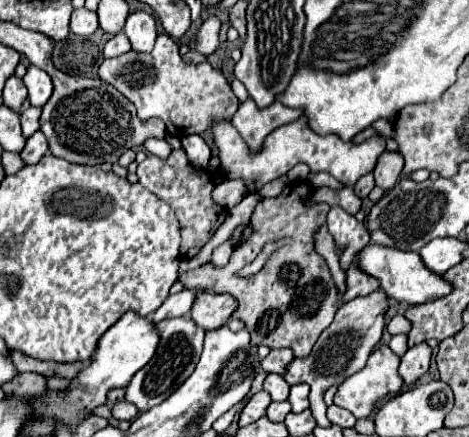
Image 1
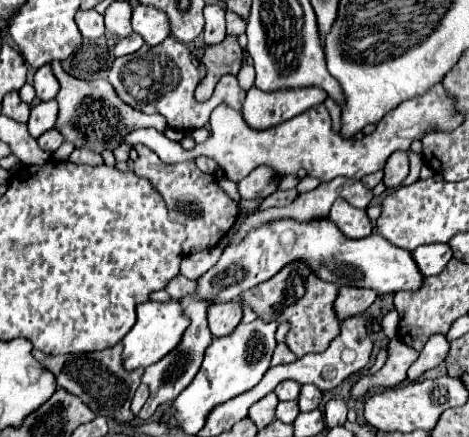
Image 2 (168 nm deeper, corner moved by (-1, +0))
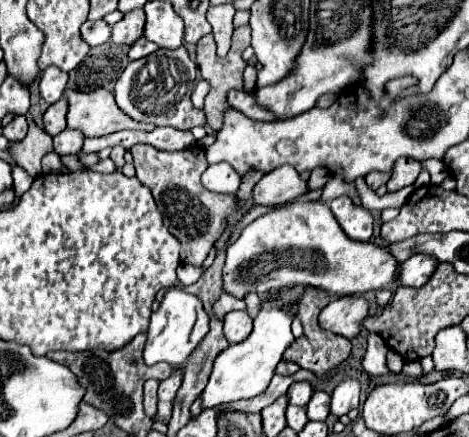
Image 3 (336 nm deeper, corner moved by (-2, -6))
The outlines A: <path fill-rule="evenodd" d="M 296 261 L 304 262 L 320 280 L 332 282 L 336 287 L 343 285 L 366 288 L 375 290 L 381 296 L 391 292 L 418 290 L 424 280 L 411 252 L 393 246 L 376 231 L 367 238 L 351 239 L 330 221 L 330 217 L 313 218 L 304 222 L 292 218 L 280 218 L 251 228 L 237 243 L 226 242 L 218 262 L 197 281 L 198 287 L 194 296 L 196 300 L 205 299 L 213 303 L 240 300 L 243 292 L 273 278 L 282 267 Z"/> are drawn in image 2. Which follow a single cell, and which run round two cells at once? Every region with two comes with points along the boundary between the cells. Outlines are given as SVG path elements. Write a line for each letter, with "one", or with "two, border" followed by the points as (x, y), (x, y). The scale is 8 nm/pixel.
A: one

